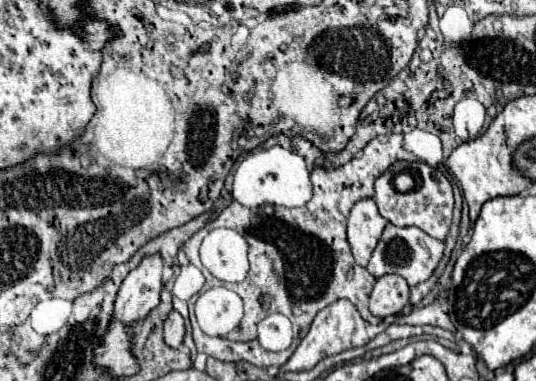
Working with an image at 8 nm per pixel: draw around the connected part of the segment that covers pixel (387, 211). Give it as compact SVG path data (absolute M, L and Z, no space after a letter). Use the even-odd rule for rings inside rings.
M398 161L396 165L392 165L392 169L388 169L386 173L382 173L376 179L374 201L378 205L380 215L396 227L418 227L418 229L422 229L424 233L428 233L430 237L434 237L438 241L444 241L448 231L450 231L452 209L454 209L452 185L438 169L434 169L430 165ZM402 173L412 177L412 181L414 181L414 187L408 189L408 191L398 191L396 185L394 185L396 177L402 175Z

